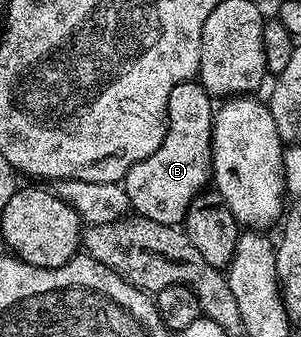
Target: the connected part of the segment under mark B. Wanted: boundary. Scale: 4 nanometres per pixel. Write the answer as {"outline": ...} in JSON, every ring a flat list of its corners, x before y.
{"outline":[[197,80,172,87,172,95,168,95,166,134,160,147,148,159,133,165,124,178,130,208,137,216,175,227,185,222,192,199,207,188,212,177,210,152,215,112,215,102]]}

